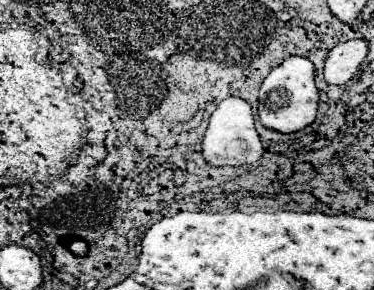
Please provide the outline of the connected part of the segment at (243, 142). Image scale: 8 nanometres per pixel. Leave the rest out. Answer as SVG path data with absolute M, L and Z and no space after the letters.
M227 96L209 118L209 128L203 138L203 158L213 166L243 166L253 164L263 156L263 144L255 128L253 108L239 96Z

